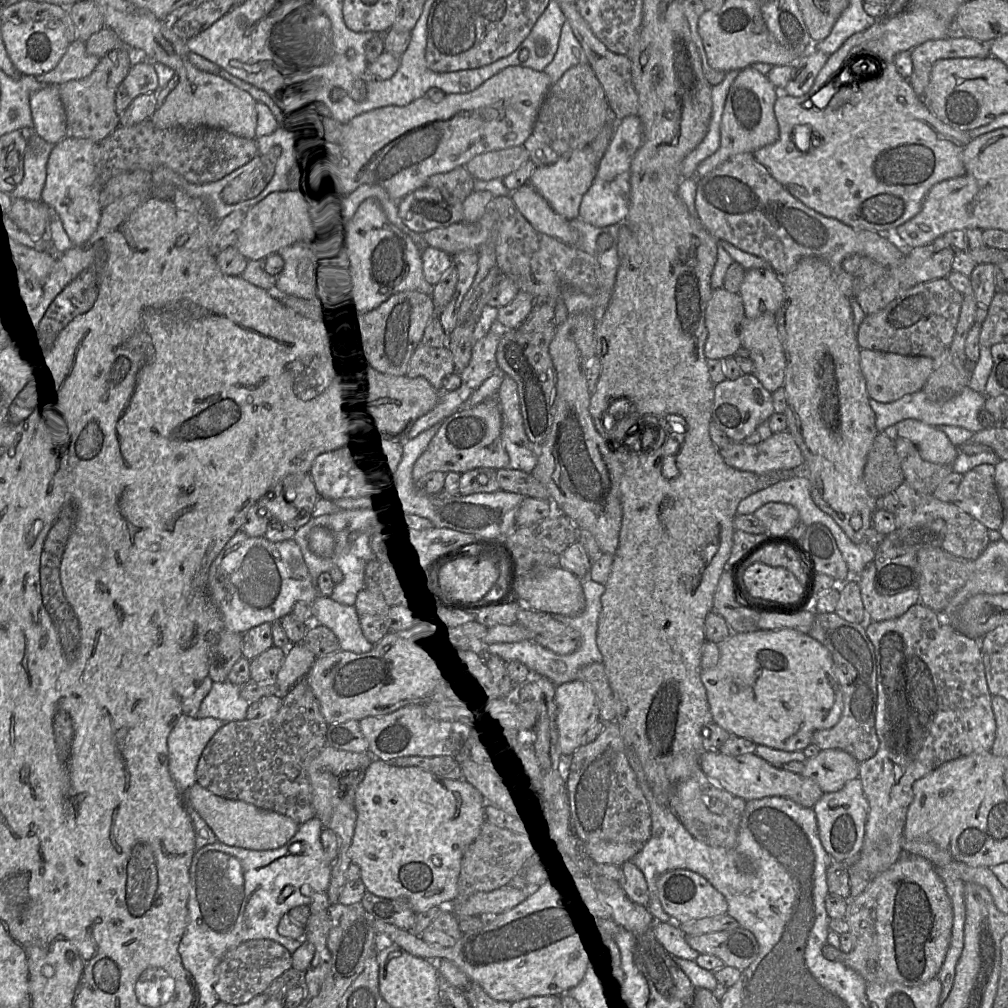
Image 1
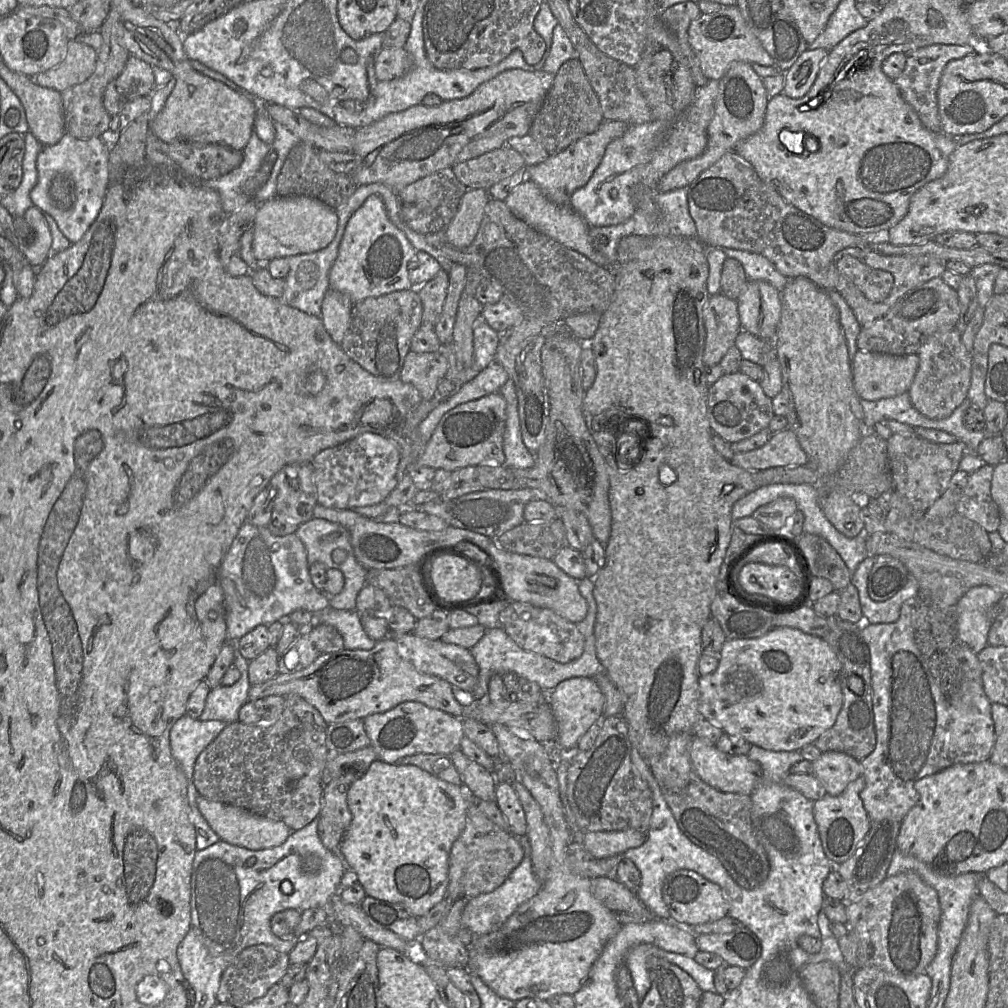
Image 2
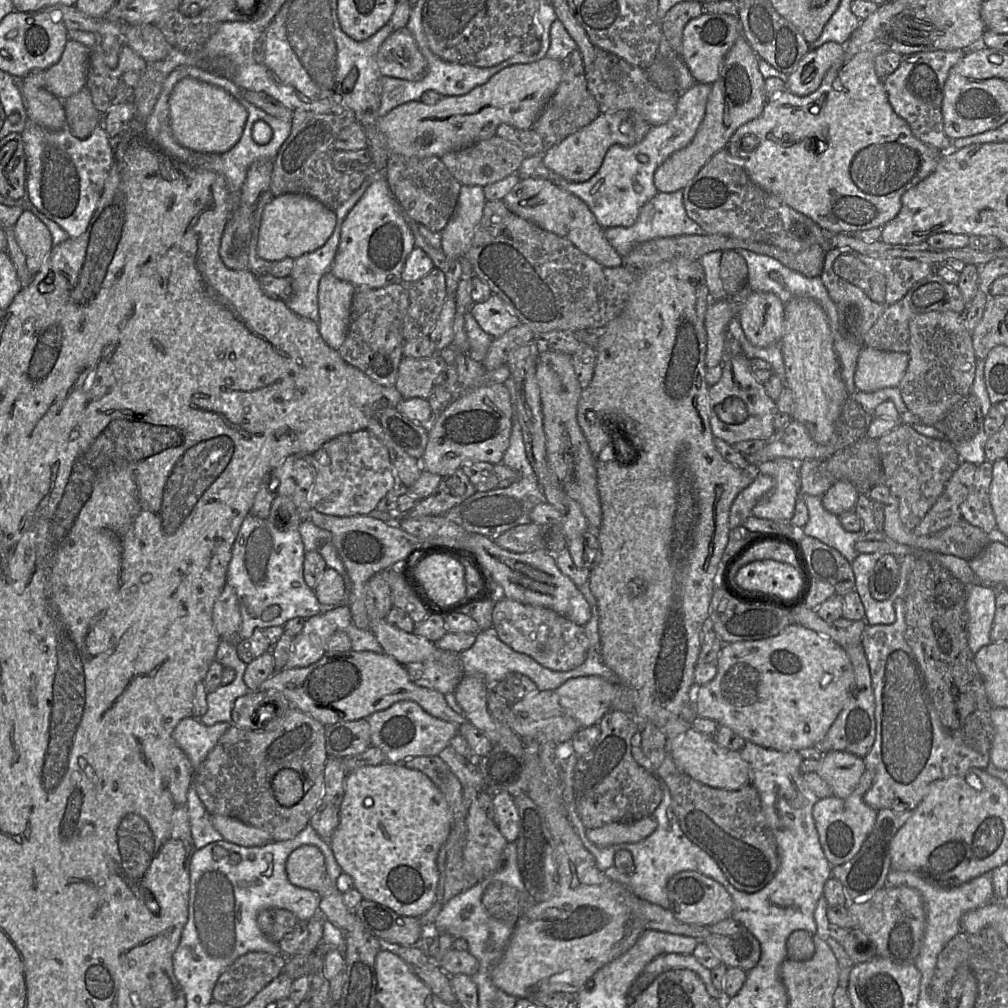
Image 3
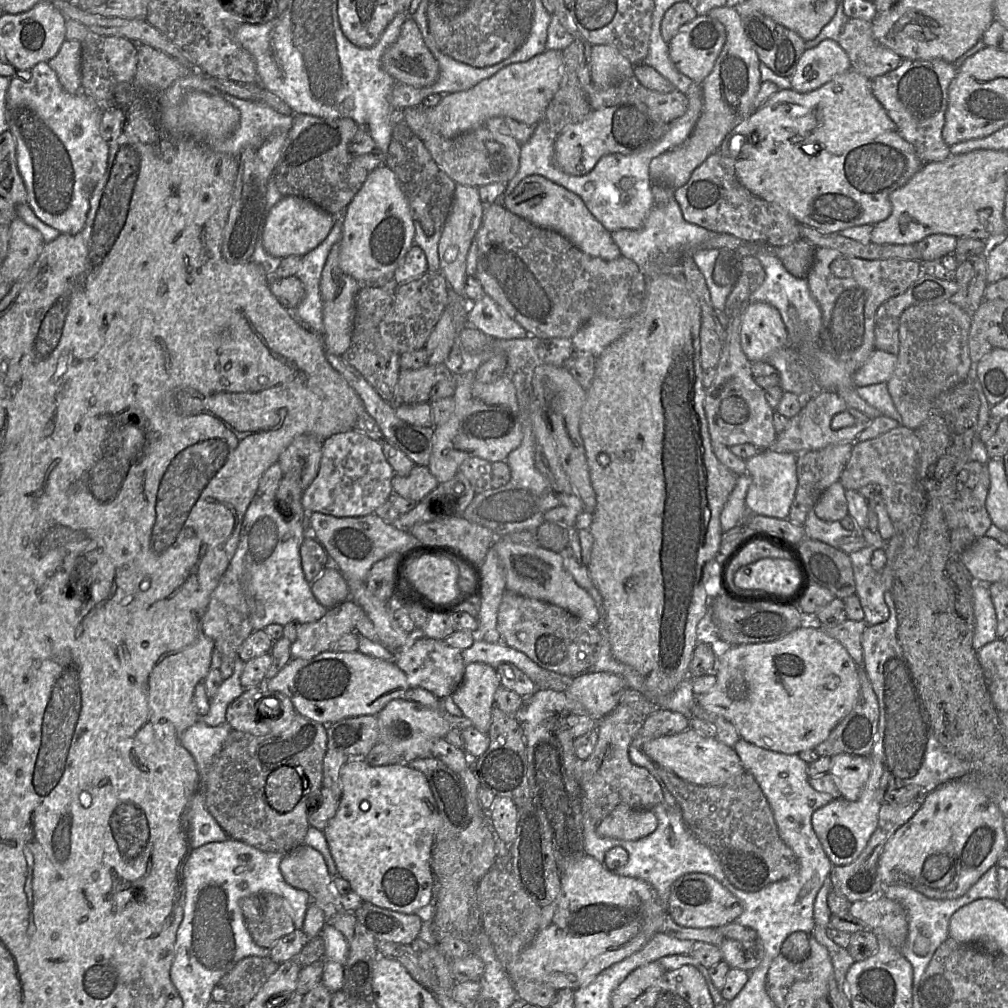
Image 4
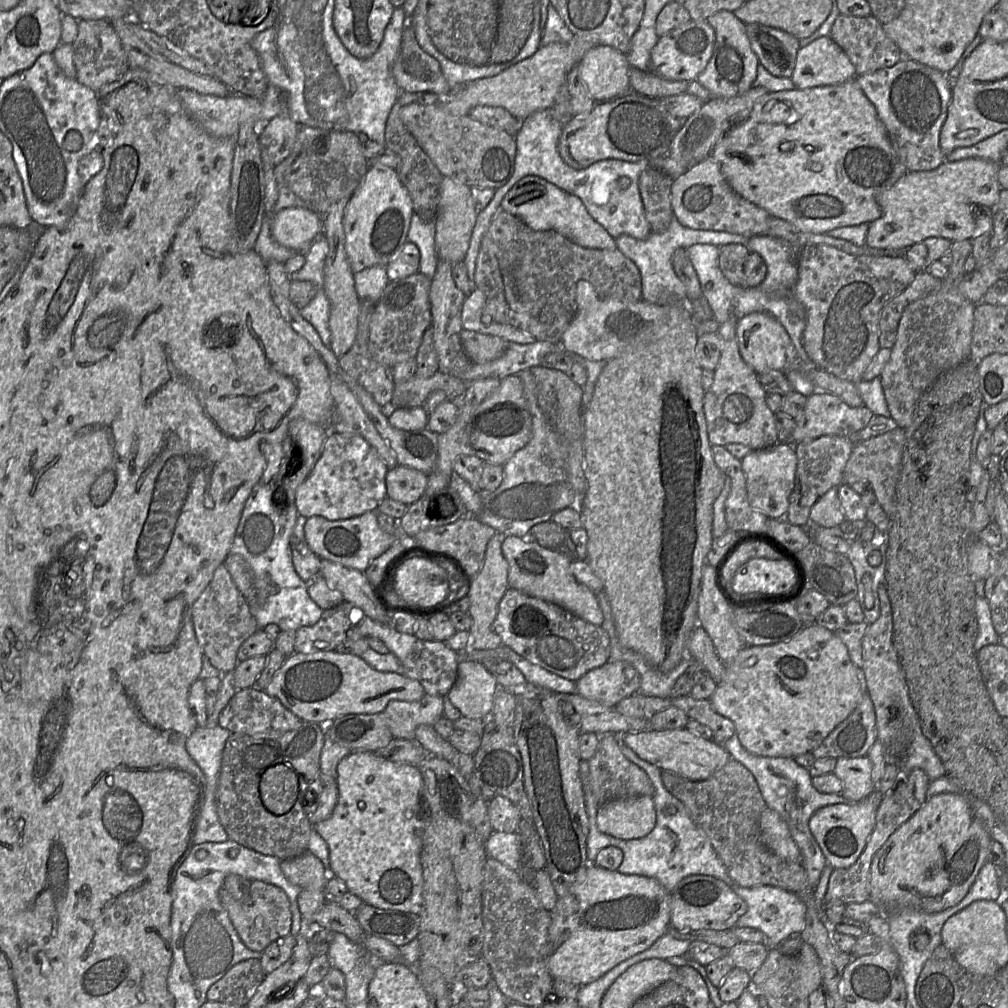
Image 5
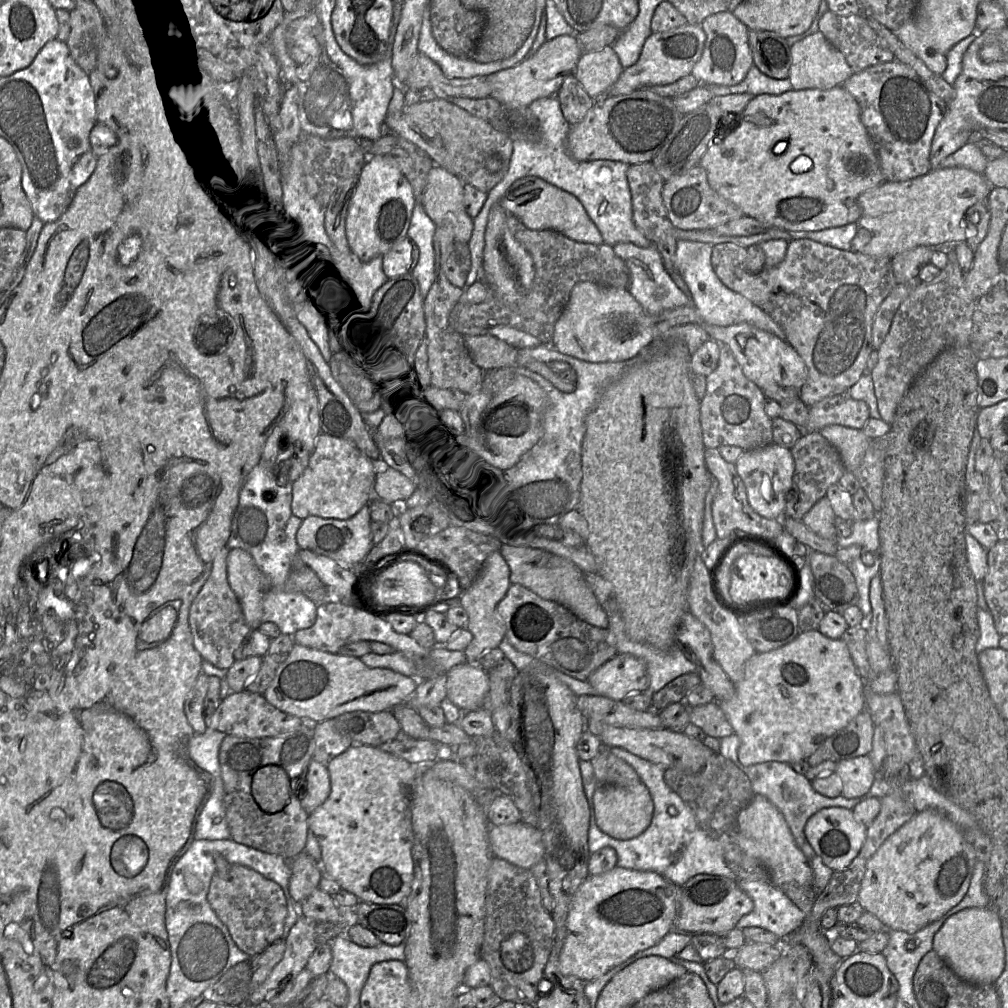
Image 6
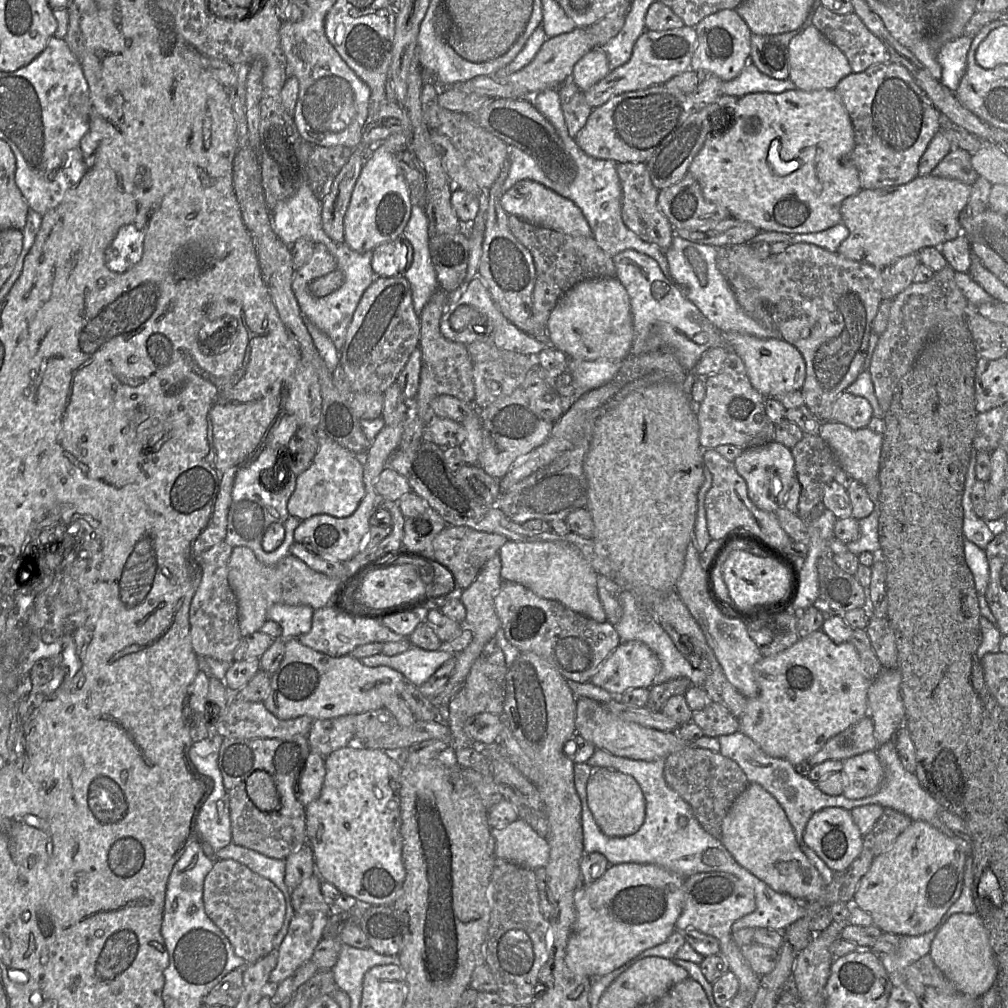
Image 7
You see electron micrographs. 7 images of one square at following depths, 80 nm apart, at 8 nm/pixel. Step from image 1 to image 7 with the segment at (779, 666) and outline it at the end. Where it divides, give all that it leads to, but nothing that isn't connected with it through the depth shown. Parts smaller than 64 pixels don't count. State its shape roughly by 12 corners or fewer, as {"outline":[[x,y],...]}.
{"outline":[[855,646],[763,657],[739,731],[794,766],[869,715]]}

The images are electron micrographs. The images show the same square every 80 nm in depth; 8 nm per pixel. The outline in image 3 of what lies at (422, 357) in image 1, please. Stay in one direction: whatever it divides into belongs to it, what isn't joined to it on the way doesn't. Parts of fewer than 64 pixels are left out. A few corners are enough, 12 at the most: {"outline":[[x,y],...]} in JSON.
{"outline":[[440,354],[403,357],[395,387],[428,400],[447,363]]}

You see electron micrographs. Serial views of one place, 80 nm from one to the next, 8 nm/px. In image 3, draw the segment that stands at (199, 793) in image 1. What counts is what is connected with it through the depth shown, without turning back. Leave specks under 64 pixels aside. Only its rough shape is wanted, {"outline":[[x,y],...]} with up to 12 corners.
{"outline":[[211,814],[223,839],[254,847],[272,842],[268,832]]}

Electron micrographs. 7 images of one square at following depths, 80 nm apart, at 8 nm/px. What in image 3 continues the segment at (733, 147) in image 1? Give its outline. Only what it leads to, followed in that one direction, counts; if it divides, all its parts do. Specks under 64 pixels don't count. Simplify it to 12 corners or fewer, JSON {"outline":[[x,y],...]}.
{"outline":[[743,35],[724,57],[693,138],[655,171],[683,190],[768,99]]}

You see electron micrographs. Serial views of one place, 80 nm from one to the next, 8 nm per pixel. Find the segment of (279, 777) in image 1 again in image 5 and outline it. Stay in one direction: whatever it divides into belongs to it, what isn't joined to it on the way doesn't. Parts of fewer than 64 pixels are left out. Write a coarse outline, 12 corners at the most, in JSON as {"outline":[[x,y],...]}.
{"outline":[[326,725],[232,733],[215,794],[230,840],[281,861],[307,851],[304,800],[274,815],[259,783],[285,764],[318,777]]}

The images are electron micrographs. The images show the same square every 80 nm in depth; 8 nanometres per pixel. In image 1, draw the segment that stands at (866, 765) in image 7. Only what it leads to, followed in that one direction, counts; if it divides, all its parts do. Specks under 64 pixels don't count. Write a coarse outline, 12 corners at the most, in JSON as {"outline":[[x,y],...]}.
{"outline":[[821,750],[801,775],[824,794],[859,778],[860,763],[843,750]]}

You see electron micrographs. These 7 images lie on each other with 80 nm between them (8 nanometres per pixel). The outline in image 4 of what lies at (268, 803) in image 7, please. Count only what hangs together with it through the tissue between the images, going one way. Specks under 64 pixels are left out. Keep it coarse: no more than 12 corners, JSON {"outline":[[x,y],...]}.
{"outline":[[278,767],[264,793],[274,810],[290,812],[303,795],[294,767]]}

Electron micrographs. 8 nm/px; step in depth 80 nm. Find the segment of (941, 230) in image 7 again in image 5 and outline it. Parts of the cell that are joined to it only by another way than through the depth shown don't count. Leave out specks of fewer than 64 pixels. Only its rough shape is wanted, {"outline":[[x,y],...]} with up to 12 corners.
{"outline":[[1002,164],[907,172],[877,197],[865,245],[971,240]]}

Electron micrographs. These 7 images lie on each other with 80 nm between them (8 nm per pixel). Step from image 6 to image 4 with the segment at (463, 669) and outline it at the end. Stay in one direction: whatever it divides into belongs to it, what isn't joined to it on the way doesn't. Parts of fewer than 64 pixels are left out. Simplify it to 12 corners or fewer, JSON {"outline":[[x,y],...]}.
{"outline":[[481,662],[465,665],[451,695],[463,716],[489,731],[499,676]]}

